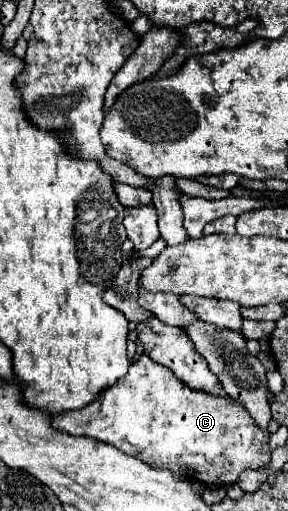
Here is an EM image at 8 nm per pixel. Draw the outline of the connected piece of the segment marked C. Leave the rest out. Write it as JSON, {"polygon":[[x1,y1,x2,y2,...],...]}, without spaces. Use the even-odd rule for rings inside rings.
{"polygon":[[140,354,138,362,130,364,128,374,114,388,104,390,86,408,52,416,52,428,72,436,88,436,112,444,118,450,140,458,152,468,164,468,180,476,190,476,190,480,202,482,206,486,234,484,244,470,266,466,272,452,268,446,270,432,258,428,238,400,230,396,206,394,202,390,190,390,190,386,182,384,168,368,152,362,146,354]]}

